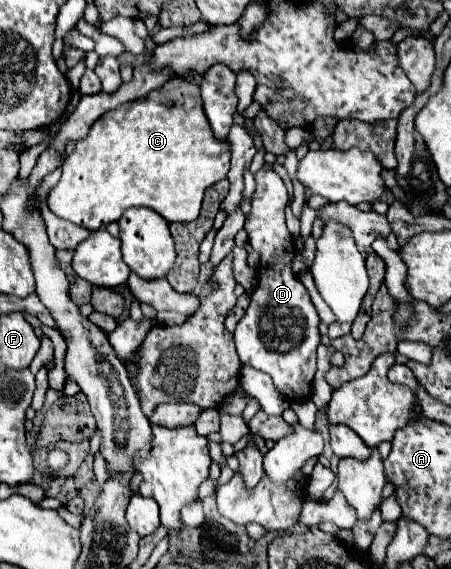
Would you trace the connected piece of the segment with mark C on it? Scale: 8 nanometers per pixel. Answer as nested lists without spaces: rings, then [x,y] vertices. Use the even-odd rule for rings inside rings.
[[[170,78],[166,86],[152,90],[146,98],[118,106],[106,112],[88,136],[76,142],[72,154],[64,158],[62,176],[48,194],[48,208],[78,226],[100,230],[116,222],[126,208],[146,206],[158,212],[168,222],[192,222],[200,214],[200,204],[206,188],[224,180],[230,168],[230,142],[218,142],[210,130],[208,118],[202,110],[200,86],[184,78]]]

